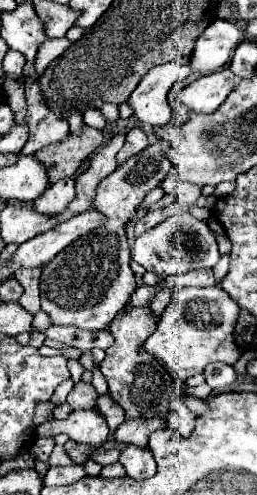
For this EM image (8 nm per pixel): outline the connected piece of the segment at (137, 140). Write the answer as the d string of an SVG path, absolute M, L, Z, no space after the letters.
M131 128L127 132L127 140L125 146L119 150L117 154L117 164L123 164L127 158L131 158L133 154L139 154L141 150L145 150L145 146L149 146L149 138L141 128Z

